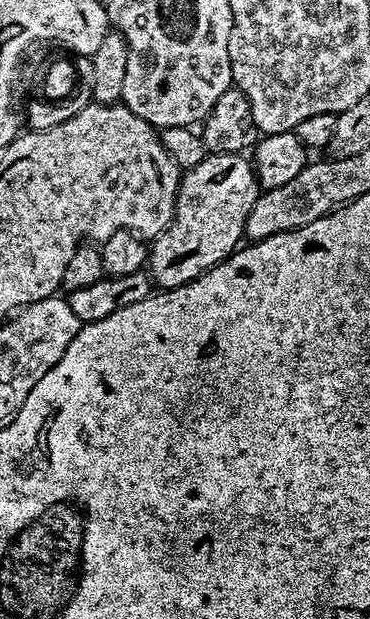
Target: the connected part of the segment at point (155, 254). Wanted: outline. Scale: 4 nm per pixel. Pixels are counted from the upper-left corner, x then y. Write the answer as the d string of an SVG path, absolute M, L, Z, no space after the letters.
M242 153L207 155L181 176L173 219L151 240L147 252L146 267L154 285L158 284L163 290L184 286L239 248L238 240L245 229L247 232L260 192L254 168L244 158Z

